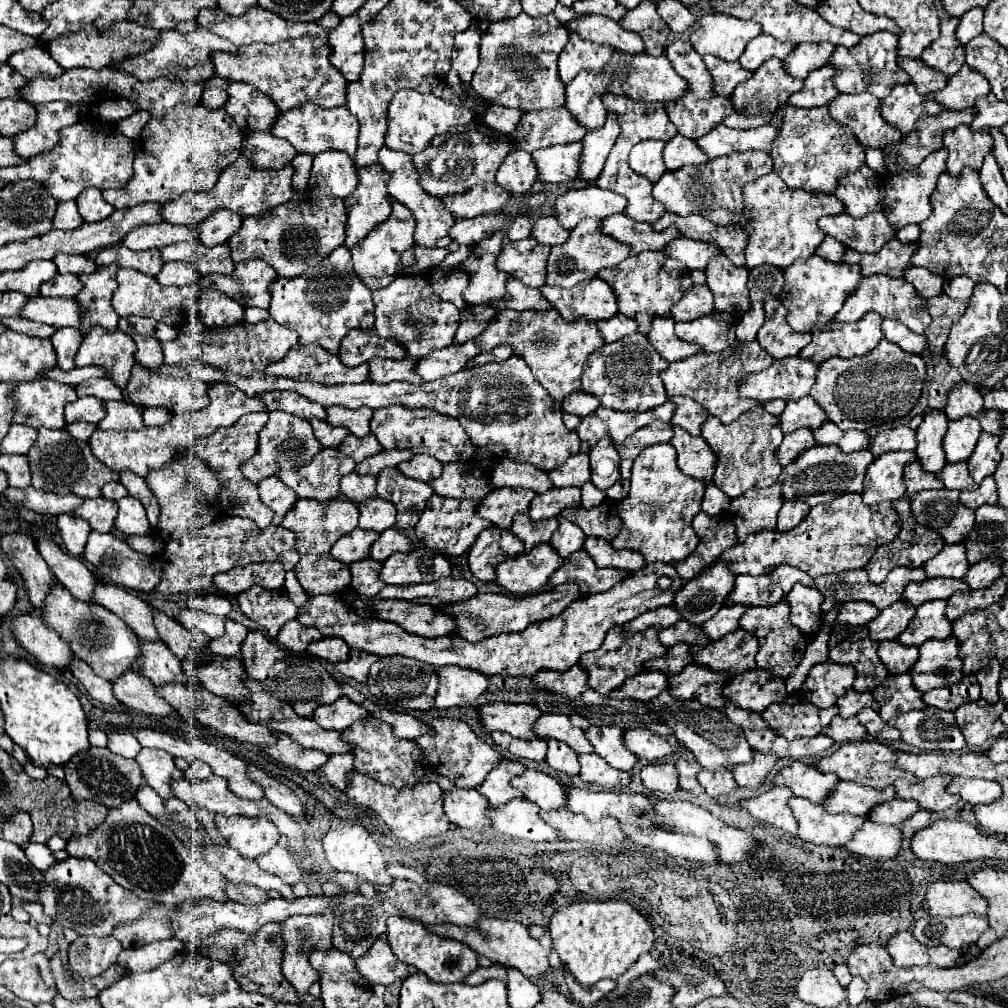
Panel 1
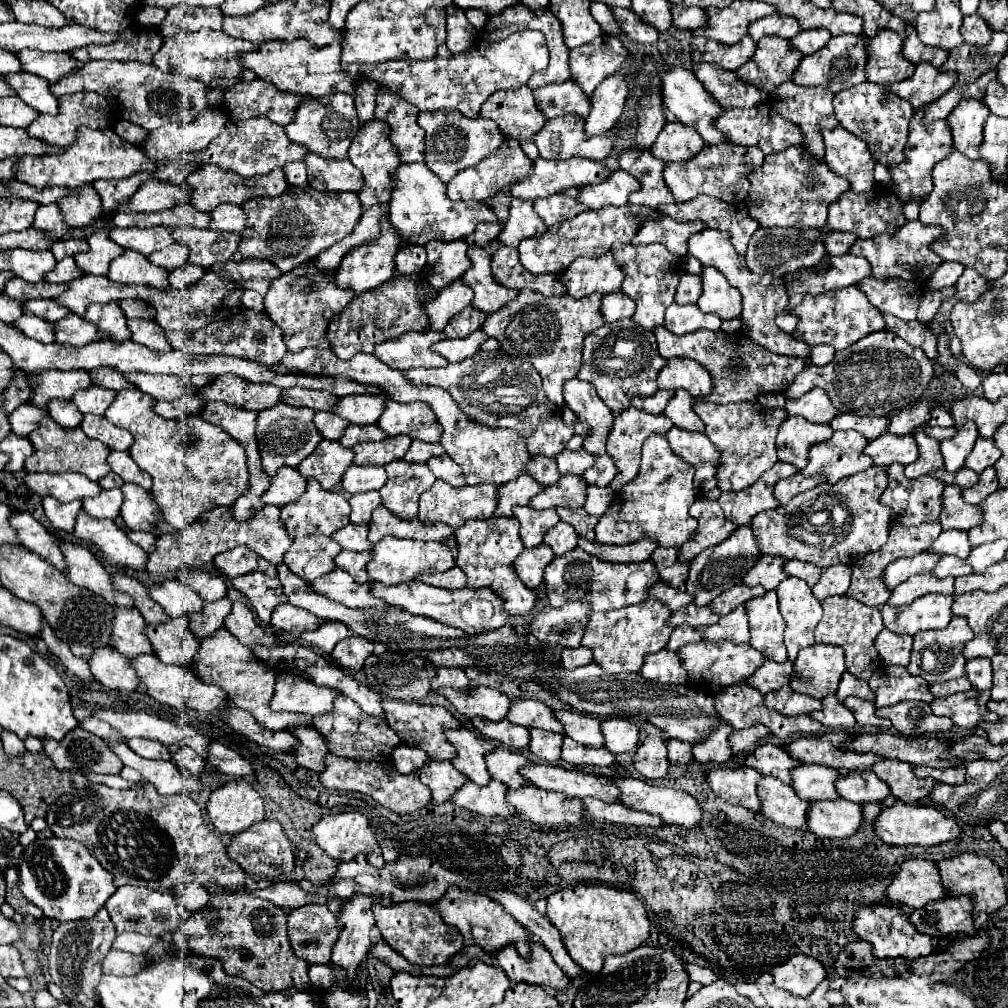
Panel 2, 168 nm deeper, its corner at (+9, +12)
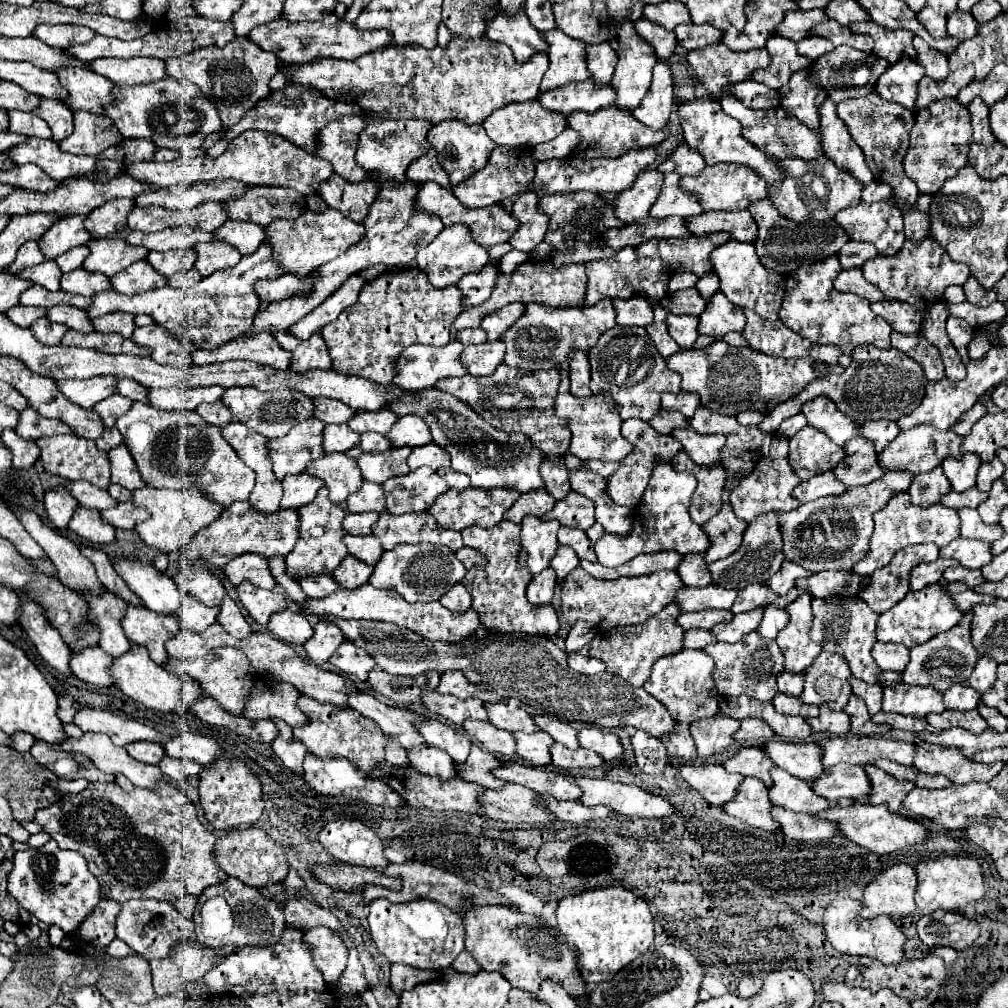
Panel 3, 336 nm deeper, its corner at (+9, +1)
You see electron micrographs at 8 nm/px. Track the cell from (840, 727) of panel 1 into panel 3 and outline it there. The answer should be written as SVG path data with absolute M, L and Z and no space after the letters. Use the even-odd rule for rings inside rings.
M820 705L820 715L810 719L810 725L818 733L828 733L834 737L846 737L850 733L850 721L844 711L832 711L828 705Z

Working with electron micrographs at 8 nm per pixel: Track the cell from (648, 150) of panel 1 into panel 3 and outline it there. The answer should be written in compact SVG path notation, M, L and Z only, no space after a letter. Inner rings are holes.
M658 61L654 67L652 85L640 105L632 111L632 115L648 125L652 131L664 131L672 113L674 93L672 93L672 77L670 69L664 61Z

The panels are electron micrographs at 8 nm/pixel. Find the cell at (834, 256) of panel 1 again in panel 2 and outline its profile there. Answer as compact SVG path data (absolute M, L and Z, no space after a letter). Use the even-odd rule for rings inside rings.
M826 230L824 232L824 246L826 246L826 252L830 256L842 256L842 254L848 254L850 246L856 242L858 238L854 234L848 234L848 232L830 232Z

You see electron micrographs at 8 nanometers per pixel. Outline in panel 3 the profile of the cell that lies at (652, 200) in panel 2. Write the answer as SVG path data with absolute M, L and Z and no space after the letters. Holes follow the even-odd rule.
M664 173L664 181L662 181L662 191L658 201L652 205L650 209L650 217L692 217L692 215L700 215L702 207L698 203L698 199L692 193L684 193L678 185L678 175L676 173Z

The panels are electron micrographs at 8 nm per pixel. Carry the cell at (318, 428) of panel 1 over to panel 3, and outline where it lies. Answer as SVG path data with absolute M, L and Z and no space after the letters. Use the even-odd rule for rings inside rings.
M326 425L324 427L324 451L326 453L340 453L358 443L360 435L348 429L348 425Z

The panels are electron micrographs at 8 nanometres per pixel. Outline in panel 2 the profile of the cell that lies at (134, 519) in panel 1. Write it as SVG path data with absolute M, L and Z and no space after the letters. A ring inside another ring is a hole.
M124 484L122 492L124 492L124 504L122 504L120 516L124 518L130 530L152 532L154 536L176 532L176 528L170 526L164 520L164 516L160 516L162 512L158 510L158 504L152 498L152 492L144 490L138 484Z

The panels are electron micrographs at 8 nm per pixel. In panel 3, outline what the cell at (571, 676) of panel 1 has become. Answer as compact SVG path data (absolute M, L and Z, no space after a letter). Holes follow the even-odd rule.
M580 653L568 655L568 665L570 665L570 669L574 669L574 671L578 671L582 675L600 675L600 673L606 671L606 665L600 659L580 655Z

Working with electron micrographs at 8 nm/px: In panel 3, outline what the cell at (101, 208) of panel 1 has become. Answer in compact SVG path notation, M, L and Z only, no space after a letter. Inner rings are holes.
M62 217L56 221L56 225L52 225L52 229L48 229L48 233L44 233L40 239L40 249L44 251L46 259L54 259L72 247L86 245L90 239L92 235L84 229L84 217Z

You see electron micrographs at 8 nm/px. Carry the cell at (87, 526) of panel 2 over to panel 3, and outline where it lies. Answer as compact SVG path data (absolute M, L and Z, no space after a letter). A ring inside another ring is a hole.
M78 507L74 511L74 517L72 517L72 523L68 525L68 529L94 545L108 545L108 543L116 541L116 535L114 535L116 529L112 525L106 525L100 519L100 511L96 511L96 509Z

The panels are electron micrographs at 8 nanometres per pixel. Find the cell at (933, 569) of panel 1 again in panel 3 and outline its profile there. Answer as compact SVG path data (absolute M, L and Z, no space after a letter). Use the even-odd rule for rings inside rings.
M954 539L952 543L940 549L940 557L956 559L962 567L968 569L980 569L992 561L990 543L974 539Z

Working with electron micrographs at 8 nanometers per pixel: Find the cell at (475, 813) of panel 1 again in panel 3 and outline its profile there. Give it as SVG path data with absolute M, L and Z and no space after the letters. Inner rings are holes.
M424 745L424 747L412 749L412 751L408 751L408 757L412 761L412 767L420 769L420 773L424 773L428 777L438 777L438 779L444 779L444 781L458 777L454 763L448 757L448 753L444 753L436 747ZM420 763L422 763L422 767L420 767Z

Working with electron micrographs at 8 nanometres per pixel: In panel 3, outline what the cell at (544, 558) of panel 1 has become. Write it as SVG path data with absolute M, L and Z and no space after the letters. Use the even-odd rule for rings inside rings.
M548 567L542 573L532 577L532 581L528 583L528 589L526 589L526 597L528 597L528 601L538 603L538 605L550 603L554 587L556 587L556 573L552 573L552 567Z

